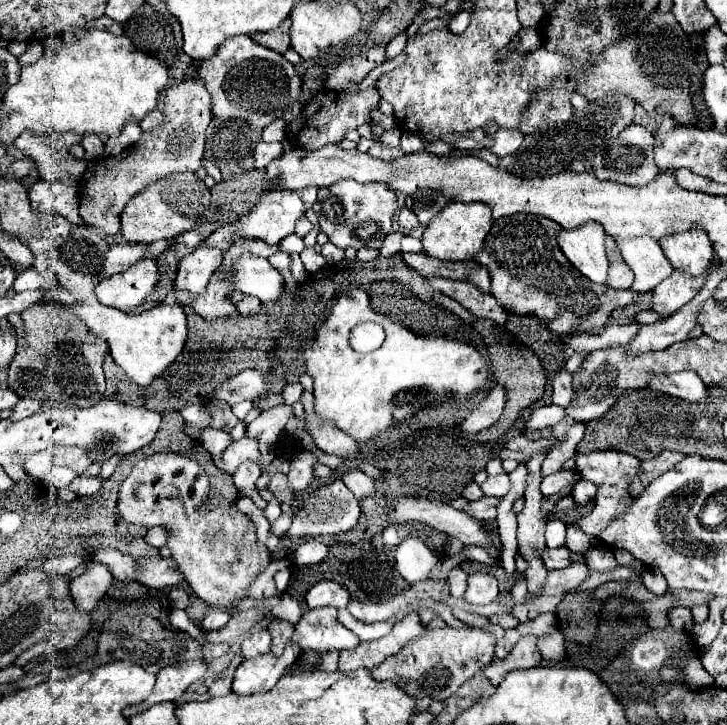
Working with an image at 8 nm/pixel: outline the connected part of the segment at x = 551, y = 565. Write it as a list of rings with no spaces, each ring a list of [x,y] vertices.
[[[544,547],[540,553],[540,559],[544,563],[546,569],[564,569],[570,565],[570,549],[568,547],[560,547],[560,549],[548,549]]]

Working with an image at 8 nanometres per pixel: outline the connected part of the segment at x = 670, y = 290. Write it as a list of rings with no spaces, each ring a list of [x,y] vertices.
[[[674,271],[654,289],[652,311],[656,311],[660,317],[670,317],[682,305],[686,305],[696,295],[696,291],[700,291],[700,283],[704,283],[706,277],[708,273],[692,277],[684,275],[682,271]]]

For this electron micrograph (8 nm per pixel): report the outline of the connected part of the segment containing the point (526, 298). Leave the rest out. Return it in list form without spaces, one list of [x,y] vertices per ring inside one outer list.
[[[510,215],[492,223],[482,251],[474,257],[488,267],[492,277],[492,295],[502,307],[516,315],[538,315],[562,337],[602,329],[616,307],[636,301],[640,295],[632,289],[616,291],[612,287],[586,279],[560,251],[556,237],[560,225],[540,215]]]

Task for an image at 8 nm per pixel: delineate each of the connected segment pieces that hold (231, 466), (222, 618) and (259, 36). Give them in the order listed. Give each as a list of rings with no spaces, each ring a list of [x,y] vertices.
[[[244,433],[244,437],[240,441],[234,441],[226,447],[224,455],[222,455],[222,463],[226,467],[228,473],[234,473],[236,467],[244,461],[260,461],[260,451],[258,451],[258,441],[248,437]]]
[[[212,609],[212,611],[204,617],[204,621],[202,621],[202,629],[204,629],[204,631],[220,629],[220,627],[224,627],[224,625],[228,623],[228,619],[230,619],[230,613],[228,613],[228,611]]]
[[[286,19],[276,31],[256,33],[252,35],[252,39],[264,47],[270,47],[276,53],[284,53],[286,49],[290,49],[290,19]]]

